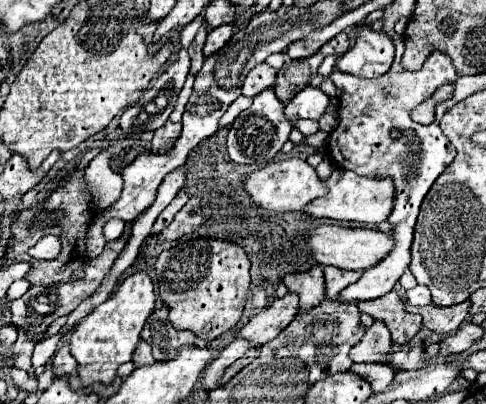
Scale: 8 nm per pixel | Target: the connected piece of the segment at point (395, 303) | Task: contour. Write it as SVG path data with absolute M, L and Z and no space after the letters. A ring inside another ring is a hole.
M395 290L387 292L383 298L359 302L357 308L363 314L369 314L373 320L383 322L391 332L393 344L403 346L411 342L413 336L421 330L421 316L405 312L405 304Z

